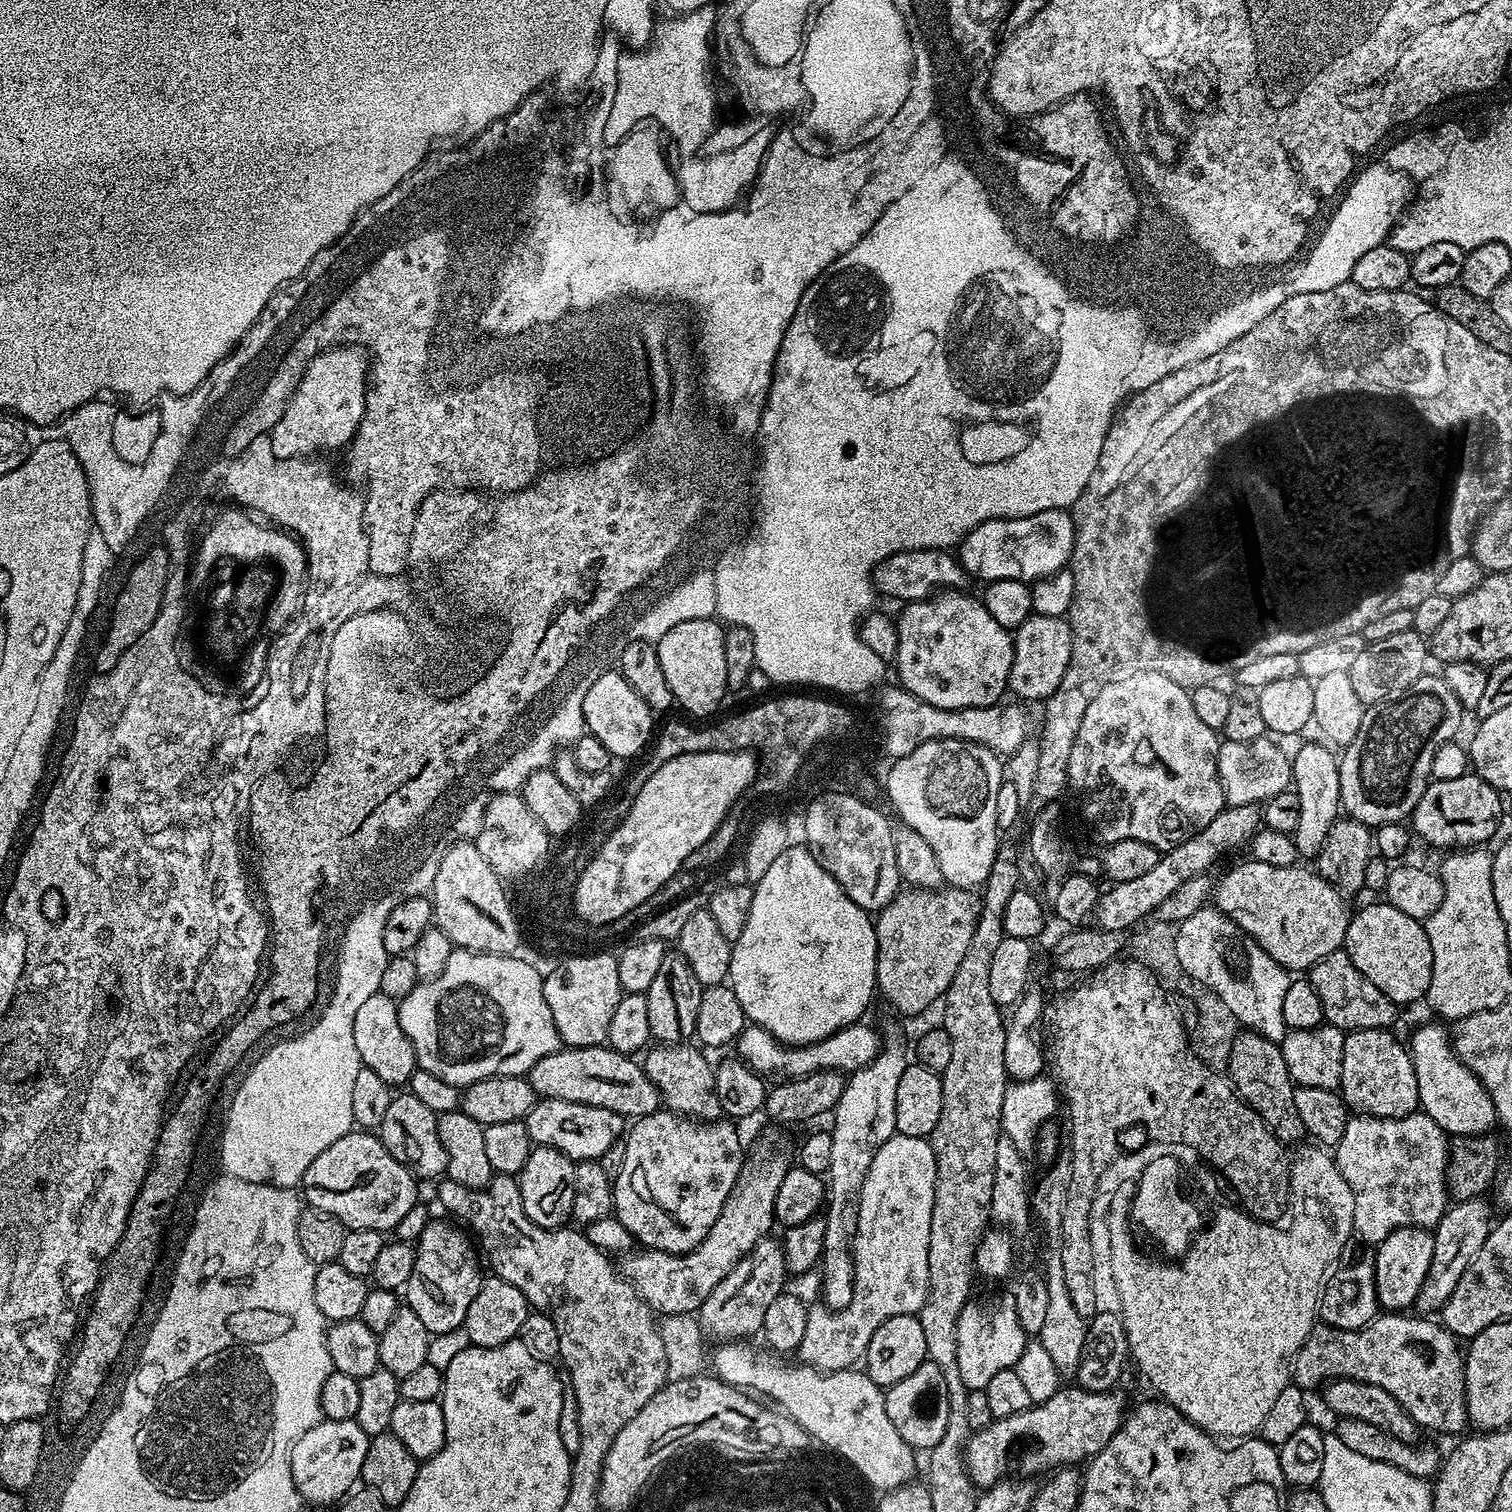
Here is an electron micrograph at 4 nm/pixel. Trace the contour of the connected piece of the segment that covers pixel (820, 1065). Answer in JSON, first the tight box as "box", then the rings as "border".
{"box":[735,1022,882,1080],"border":[[[861,1022],[849,1023],[846,1028],[837,1028],[834,1034],[822,1038],[813,1044],[781,1044],[774,1039],[765,1028],[755,1026],[745,1027],[735,1041],[739,1059],[754,1072],[765,1078],[779,1078],[780,1080],[793,1080],[802,1078],[806,1074],[815,1072],[842,1072],[851,1074],[857,1072],[862,1066],[871,1062],[882,1047],[881,1037],[876,1037],[872,1028],[867,1028]]]}

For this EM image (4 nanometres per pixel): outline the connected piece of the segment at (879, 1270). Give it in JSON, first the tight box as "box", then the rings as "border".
{"box":[798,1135,936,1372],"border":[[[894,1135],[878,1150],[874,1156],[874,1162],[870,1162],[870,1170],[866,1172],[866,1182],[862,1182],[860,1191],[860,1201],[858,1202],[858,1222],[856,1223],[856,1233],[852,1239],[852,1263],[856,1266],[856,1281],[854,1282],[854,1294],[850,1298],[850,1306],[845,1308],[831,1309],[825,1308],[823,1303],[813,1303],[808,1310],[806,1318],[806,1331],[803,1334],[802,1342],[798,1349],[798,1356],[805,1365],[811,1366],[822,1372],[842,1372],[853,1367],[852,1364],[863,1357],[864,1352],[870,1346],[870,1338],[874,1338],[874,1330],[886,1318],[895,1316],[914,1316],[920,1311],[920,1307],[926,1302],[928,1293],[928,1275],[930,1274],[930,1214],[934,1210],[934,1186],[936,1185],[936,1155],[932,1149],[931,1143],[922,1136],[902,1136]]]}

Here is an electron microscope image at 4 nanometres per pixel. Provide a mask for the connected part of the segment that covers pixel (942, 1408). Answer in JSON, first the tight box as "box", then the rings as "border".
{"box":[884,1360,950,1450],"border":[[[924,1360],[918,1370],[914,1370],[902,1382],[894,1382],[884,1392],[886,1414],[890,1414],[890,1422],[894,1422],[894,1430],[902,1434],[902,1438],[914,1450],[930,1450],[942,1442],[942,1434],[946,1434],[946,1422],[950,1418],[950,1406],[946,1398],[946,1378],[942,1378],[942,1370],[932,1360]]]}

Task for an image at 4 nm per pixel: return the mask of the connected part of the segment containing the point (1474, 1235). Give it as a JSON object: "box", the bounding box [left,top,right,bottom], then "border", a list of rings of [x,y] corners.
{"box":[1414,1198,1494,1313],"border":[[[1477,1198],[1453,1203],[1444,1211],[1443,1218],[1436,1223],[1434,1229],[1434,1258],[1430,1262],[1430,1270],[1426,1274],[1426,1282],[1422,1282],[1422,1290],[1418,1290],[1418,1298],[1414,1305],[1417,1313],[1439,1313],[1443,1309],[1445,1302],[1450,1298],[1450,1294],[1454,1294],[1454,1286],[1458,1286],[1458,1278],[1462,1278],[1466,1266],[1470,1266],[1474,1254],[1478,1254],[1478,1250],[1482,1250],[1482,1242],[1486,1242],[1486,1238],[1491,1234],[1494,1227],[1493,1205],[1491,1203],[1488,1205],[1486,1201],[1487,1199]]]}

